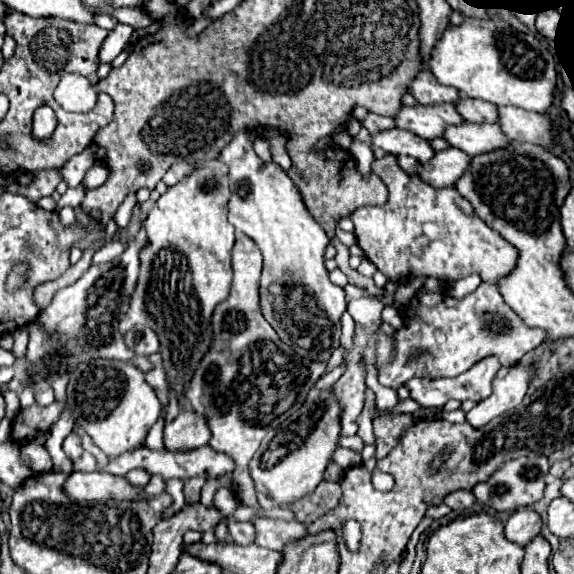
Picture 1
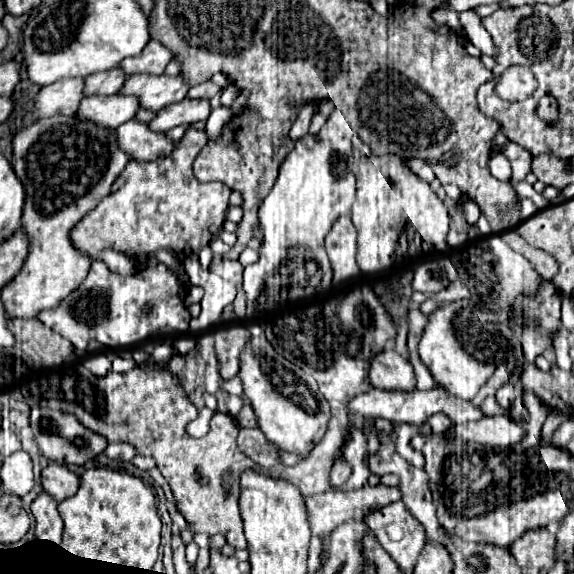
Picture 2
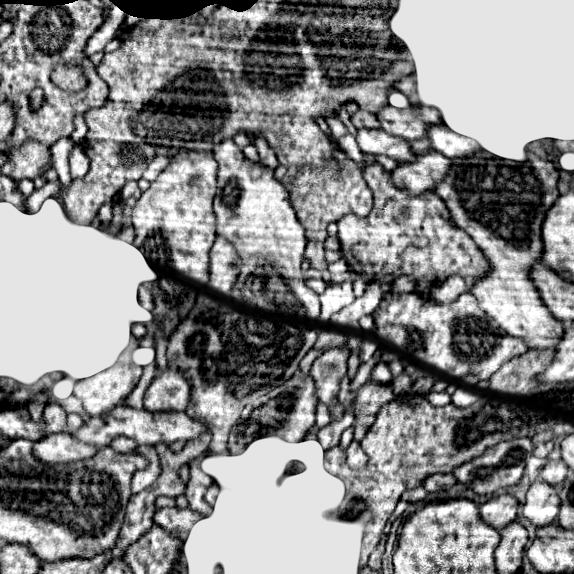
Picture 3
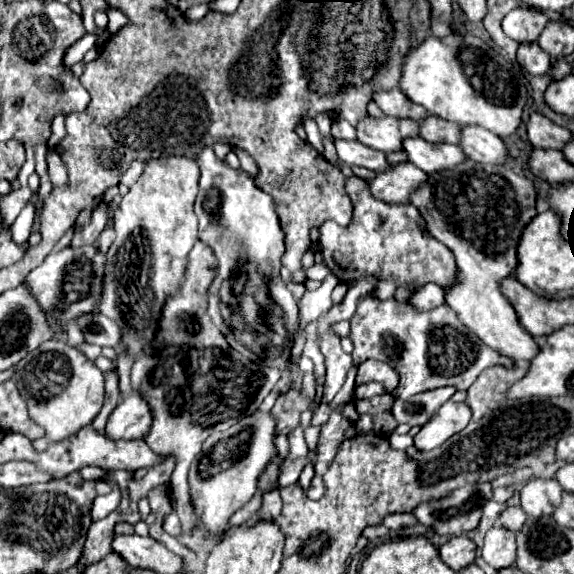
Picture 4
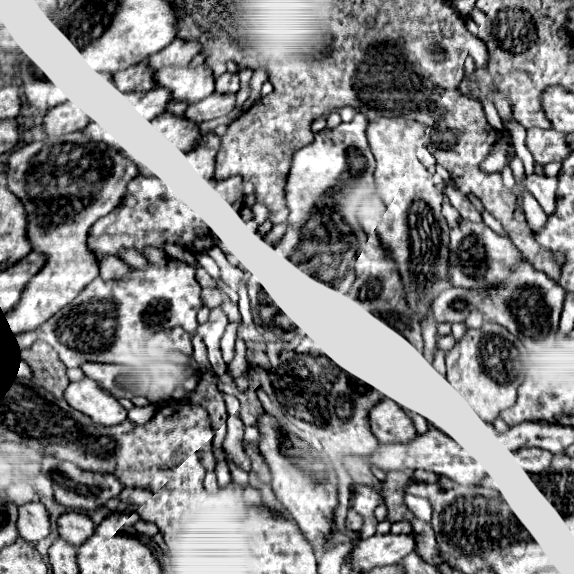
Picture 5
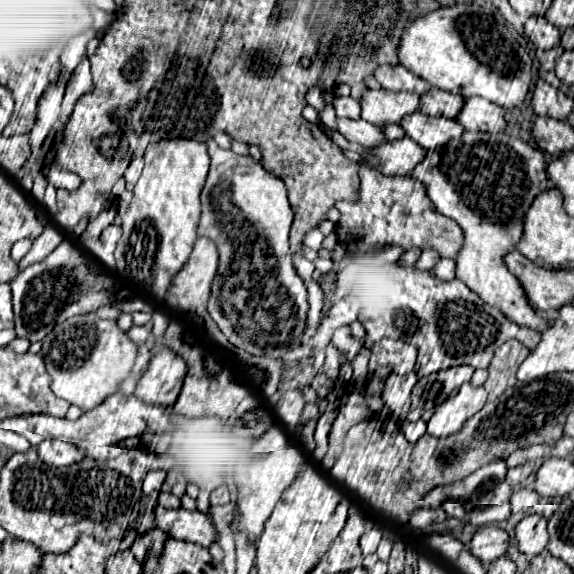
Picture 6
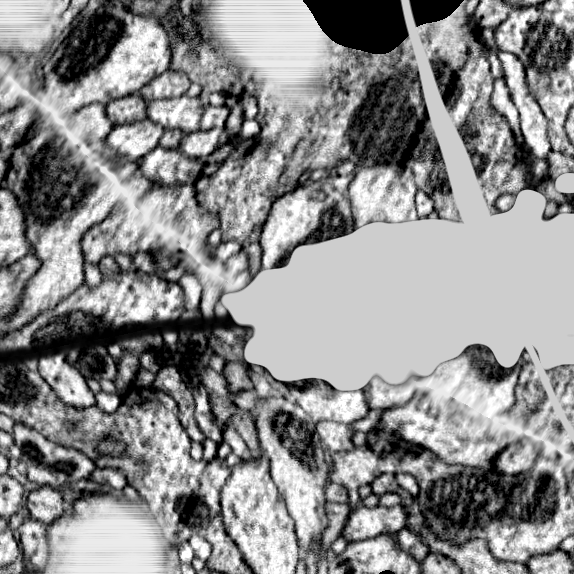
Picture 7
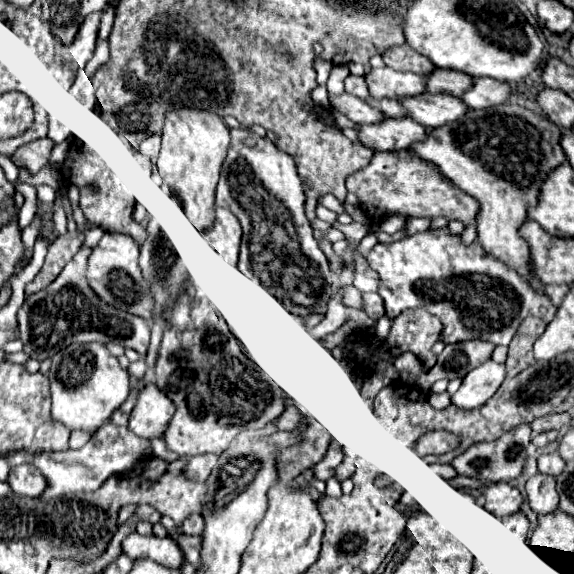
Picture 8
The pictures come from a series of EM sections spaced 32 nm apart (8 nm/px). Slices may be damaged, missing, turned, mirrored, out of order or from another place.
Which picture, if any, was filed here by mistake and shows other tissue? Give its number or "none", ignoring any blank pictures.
none

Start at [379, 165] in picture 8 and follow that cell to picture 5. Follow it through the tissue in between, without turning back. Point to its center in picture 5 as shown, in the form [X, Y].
[161, 210]

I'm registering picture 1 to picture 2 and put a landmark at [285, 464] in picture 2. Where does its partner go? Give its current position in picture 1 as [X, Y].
[294, 519]

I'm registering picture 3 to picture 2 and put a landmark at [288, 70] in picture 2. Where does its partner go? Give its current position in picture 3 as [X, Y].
[282, 100]

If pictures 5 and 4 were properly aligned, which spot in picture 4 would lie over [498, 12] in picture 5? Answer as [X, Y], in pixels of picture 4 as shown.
[49, 20]

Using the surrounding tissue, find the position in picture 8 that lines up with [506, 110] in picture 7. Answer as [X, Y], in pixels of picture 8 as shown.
[96, 66]

